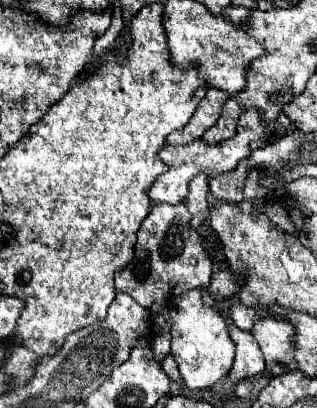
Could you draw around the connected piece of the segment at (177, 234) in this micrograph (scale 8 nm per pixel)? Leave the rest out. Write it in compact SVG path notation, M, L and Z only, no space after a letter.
M184 201L178 205L154 205L138 231L134 259L114 275L116 289L150 307L152 303L170 303L194 287L206 287L210 283L212 259L204 237L190 225L190 219L192 215Z

